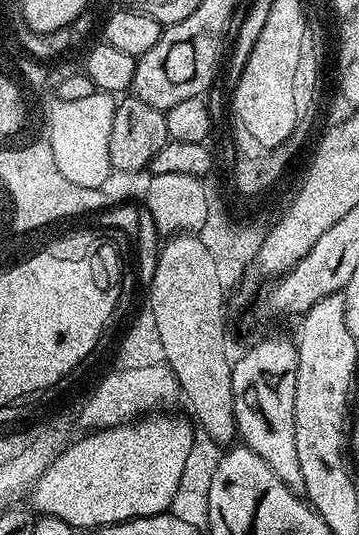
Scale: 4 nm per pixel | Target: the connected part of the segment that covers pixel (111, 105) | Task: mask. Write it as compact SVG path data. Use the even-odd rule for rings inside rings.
M100 91L80 98L79 101L60 99L54 94L50 96L46 102L50 130L48 142L52 146L53 157L60 174L76 186L100 188L112 171L108 141L111 138L112 118L117 108L115 97L111 93Z

